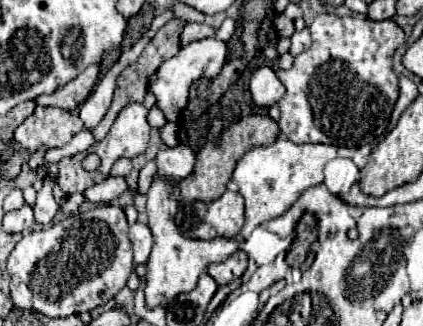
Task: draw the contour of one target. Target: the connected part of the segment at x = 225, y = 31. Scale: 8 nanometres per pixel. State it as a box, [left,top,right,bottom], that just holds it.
[216,18,234,42]

